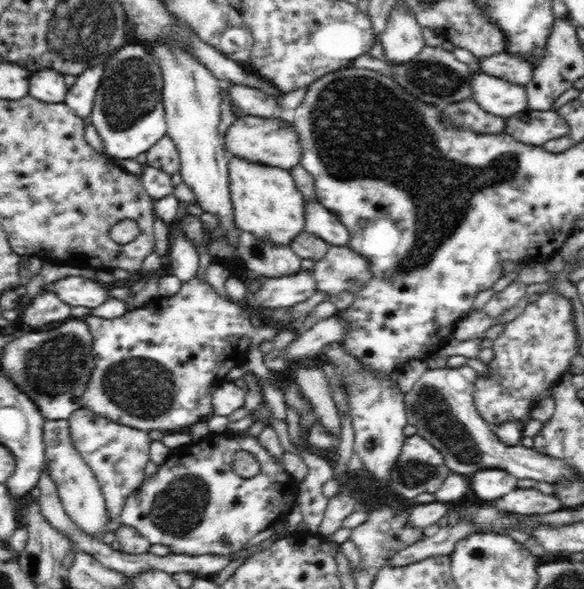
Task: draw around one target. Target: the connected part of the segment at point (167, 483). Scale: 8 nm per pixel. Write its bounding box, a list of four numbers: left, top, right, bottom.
[119,433,300,555]

